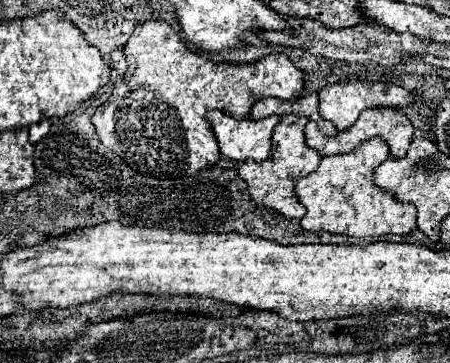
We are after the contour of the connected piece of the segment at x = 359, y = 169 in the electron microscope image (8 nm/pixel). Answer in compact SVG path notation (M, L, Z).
M373 137L345 155L323 157L317 171L301 177L295 185L295 195L307 209L299 221L305 231L329 231L351 237L379 237L379 235L407 235L415 229L417 211L411 203L395 201L373 183L373 169L389 157L389 147L383 139Z

